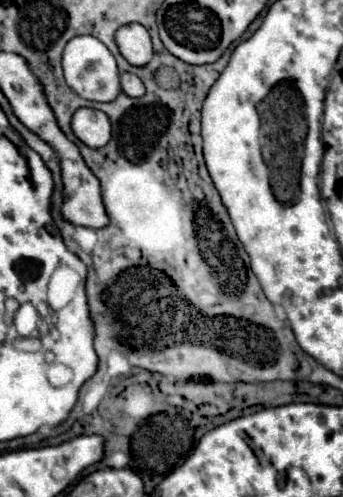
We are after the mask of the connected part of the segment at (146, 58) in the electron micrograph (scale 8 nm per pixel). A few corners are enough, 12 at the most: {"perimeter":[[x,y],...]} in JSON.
{"perimeter":[[142,24],[116,32],[120,54],[132,66],[152,60],[150,34]]}

